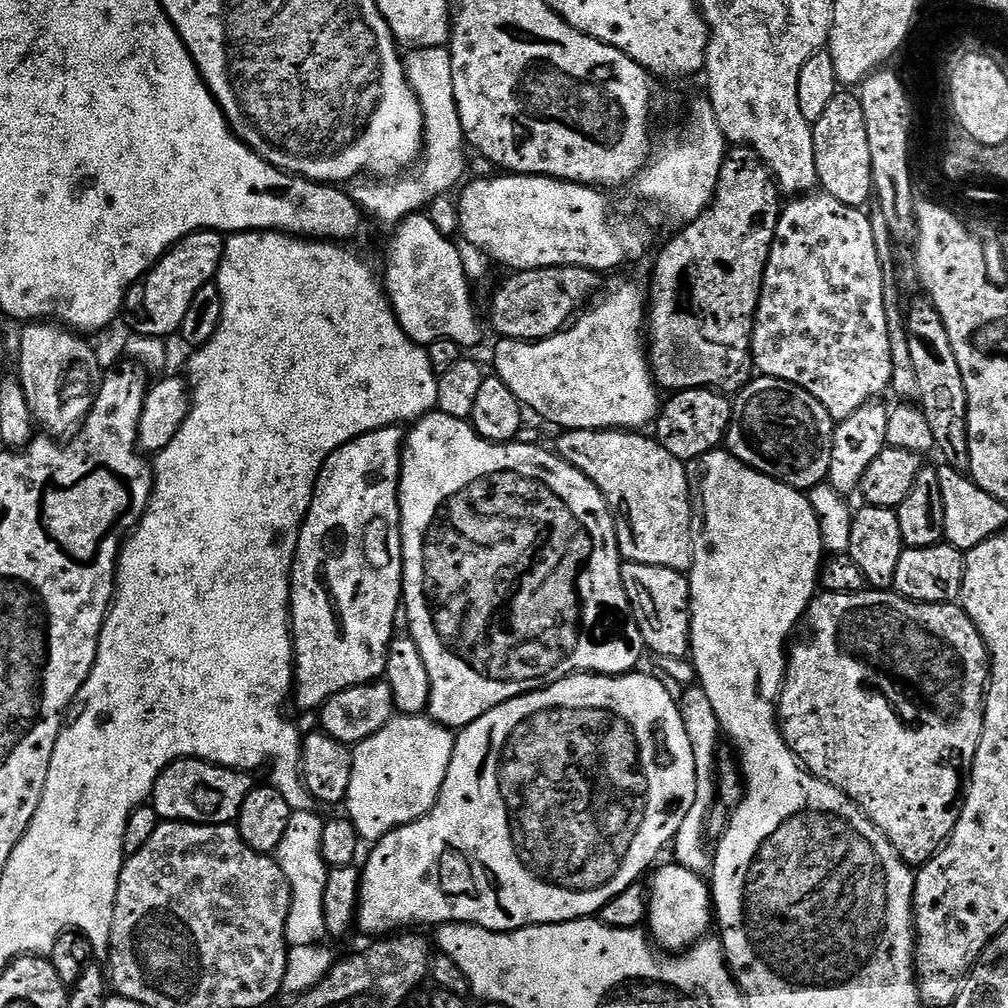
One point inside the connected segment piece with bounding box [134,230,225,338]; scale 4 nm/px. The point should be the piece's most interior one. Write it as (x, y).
(169, 287)

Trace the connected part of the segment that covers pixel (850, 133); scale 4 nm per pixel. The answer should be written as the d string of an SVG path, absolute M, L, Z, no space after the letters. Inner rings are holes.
M848 90L837 91L836 97L826 106L826 111L818 122L812 125L812 137L814 138L814 162L816 163L816 179L819 187L828 195L838 198L838 202L846 202L846 206L864 208L867 200L873 199L872 191L872 167L870 166L870 146L866 138L866 126L864 115L860 109L860 97Z

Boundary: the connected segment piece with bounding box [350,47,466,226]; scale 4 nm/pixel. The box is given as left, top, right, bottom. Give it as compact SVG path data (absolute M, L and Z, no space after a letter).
M447 47L443 48L413 48L403 57L404 73L408 76L408 85L412 93L420 99L420 109L424 115L424 150L418 163L411 170L405 171L399 178L372 178L369 184L356 182L351 185L352 201L359 204L369 217L373 216L380 224L395 226L401 224L408 216L417 215L435 196L448 192L455 180L463 181L464 176L464 148L466 141L462 122L458 118L458 106L454 102L454 74L452 73L452 59Z

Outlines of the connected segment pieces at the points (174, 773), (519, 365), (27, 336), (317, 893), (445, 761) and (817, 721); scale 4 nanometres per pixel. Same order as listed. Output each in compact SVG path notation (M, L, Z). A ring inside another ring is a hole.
M175 760L154 782L150 807L164 822L230 824L240 817L242 802L252 793L253 777L235 768L223 768L206 760Z
M620 280L613 286L609 292L601 291L599 295L591 301L590 306L585 307L583 311L575 317L571 326L565 327L564 331L556 333L554 336L547 336L544 340L529 342L526 340L505 340L499 341L500 345L496 348L496 368L495 375L500 377L502 382L514 394L514 398L519 400L521 405L529 413L537 412L544 420L549 420L552 424L557 424L557 429L567 430L569 428L606 428L609 430L644 430L644 428L653 423L656 419L656 413L659 412L662 403L661 397L656 397L658 385L652 379L652 369L648 366L648 357L646 355L646 292L642 287L639 288L632 280Z
M28 322L20 332L20 373L18 379L26 394L26 402L32 411L32 419L40 424L45 433L53 438L68 438L79 429L94 406L96 396L100 392L102 371L96 352L87 344L83 335L55 322Z
M315 811L293 812L290 826L286 826L286 834L274 853L274 859L280 865L282 874L286 874L286 882L290 882L292 901L290 914L286 918L289 949L319 944L326 936L322 900L326 898L326 878L330 869L322 858L322 830L325 817L316 815Z
M423 715L396 716L396 752L388 752L388 727L355 745L344 810L363 841L373 844L435 806L449 772L455 733Z
M865 590L862 592L847 592L846 594L836 594L832 592L824 592L813 596L811 604L808 606L806 613L806 625L812 631L812 637L808 640L808 645L800 644L796 649L791 649L790 655L786 660L786 671L784 673L784 686L780 689L780 698L778 701L778 723L780 732L784 735L784 741L788 744L788 749L800 759L801 764L817 776L819 780L825 780L830 786L834 786L838 790L842 790L851 798L856 805L866 813L870 818L870 822L874 822L874 826L878 826L878 830L882 830L882 834L886 834L886 838L894 846L894 850L900 856L900 859L909 866L923 866L928 859L943 848L944 843L950 838L950 834L954 830L954 826L958 826L958 818L960 817L960 806L962 797L966 791L966 781L972 770L974 762L974 754L978 750L978 742L982 738L982 714L984 713L984 690L988 686L988 651L982 642L982 634L978 634L978 630L974 626L974 622L970 622L970 618L961 610L959 603L950 604L919 604L917 600L907 600L906 597L897 594L892 590Z

